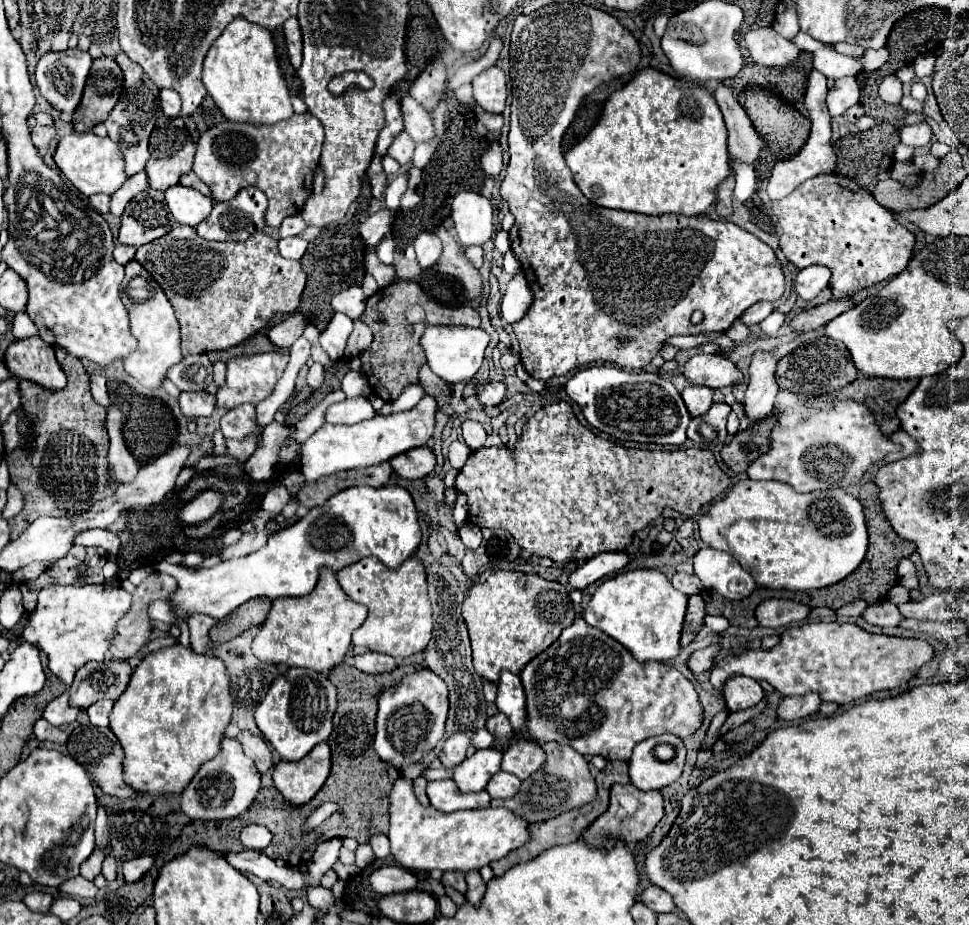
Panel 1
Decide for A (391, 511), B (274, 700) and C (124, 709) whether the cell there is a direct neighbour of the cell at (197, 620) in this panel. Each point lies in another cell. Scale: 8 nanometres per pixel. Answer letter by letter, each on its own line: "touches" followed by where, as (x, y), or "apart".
A: touches (201, 613)
B: apart
C: touches (196, 652)

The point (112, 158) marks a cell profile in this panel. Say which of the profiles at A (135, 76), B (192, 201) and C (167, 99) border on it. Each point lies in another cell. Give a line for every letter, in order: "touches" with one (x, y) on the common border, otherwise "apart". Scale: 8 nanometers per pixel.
A: touches (120, 152)
B: apart
C: apart

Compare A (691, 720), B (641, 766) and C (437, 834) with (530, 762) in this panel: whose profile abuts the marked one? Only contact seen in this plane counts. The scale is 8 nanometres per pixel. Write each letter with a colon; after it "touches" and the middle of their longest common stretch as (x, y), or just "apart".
A: touches (526, 739)
B: apart
C: apart

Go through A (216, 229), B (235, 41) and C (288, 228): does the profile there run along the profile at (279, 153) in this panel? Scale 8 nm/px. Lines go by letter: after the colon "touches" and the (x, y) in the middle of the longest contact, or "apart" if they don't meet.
A: touches (246, 187)
B: touches (259, 124)
C: touches (286, 217)

